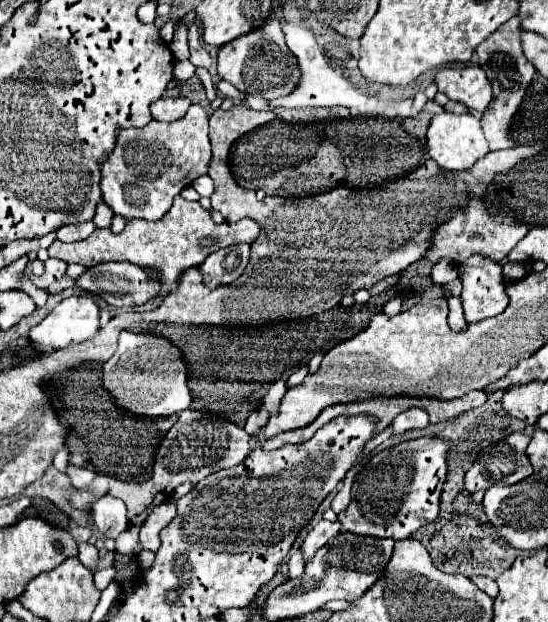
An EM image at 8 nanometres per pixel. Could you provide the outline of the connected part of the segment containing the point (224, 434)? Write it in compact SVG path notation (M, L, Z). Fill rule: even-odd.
M184 410L178 416L178 422L168 430L164 436L154 462L152 478L146 482L122 482L118 478L112 478L108 474L98 474L92 482L92 488L96 488L98 494L112 494L120 500L124 500L127 507L127 518L130 526L142 526L148 514L162 502L170 500L176 486L184 482L200 482L212 472L218 472L222 468L230 468L240 464L250 452L250 434L236 426L234 422L220 418L212 412L200 412L200 410Z

